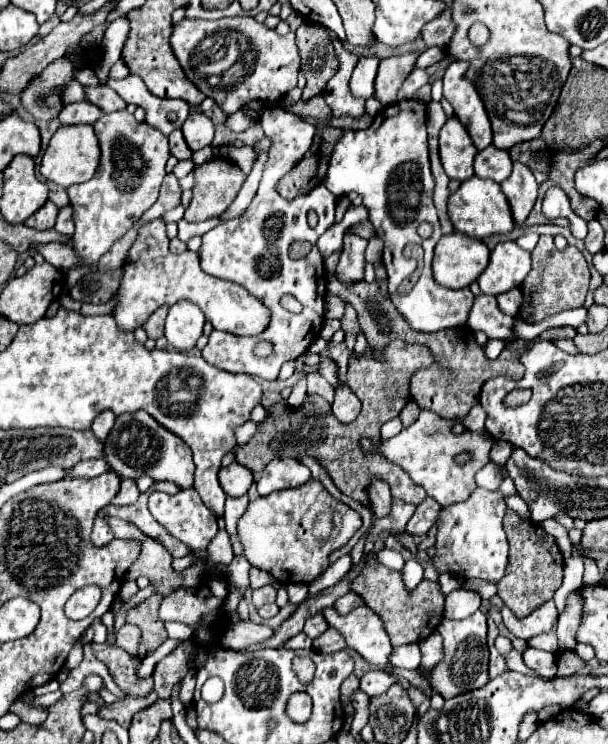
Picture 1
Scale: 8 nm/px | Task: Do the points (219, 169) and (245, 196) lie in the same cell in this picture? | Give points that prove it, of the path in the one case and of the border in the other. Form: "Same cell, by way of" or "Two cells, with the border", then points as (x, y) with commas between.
Two cells, with the border (219, 217), (234, 202), (234, 199), (236, 199), (236, 197), (238, 196), (238, 193), (240, 192), (240, 189), (243, 187), (246, 178)

